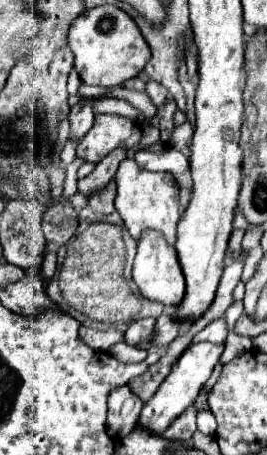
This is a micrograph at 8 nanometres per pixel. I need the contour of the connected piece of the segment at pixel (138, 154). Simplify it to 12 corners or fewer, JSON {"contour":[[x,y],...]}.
{"contour":[[177,149],[135,151],[145,171],[171,171],[177,179],[191,173],[189,157]]}

